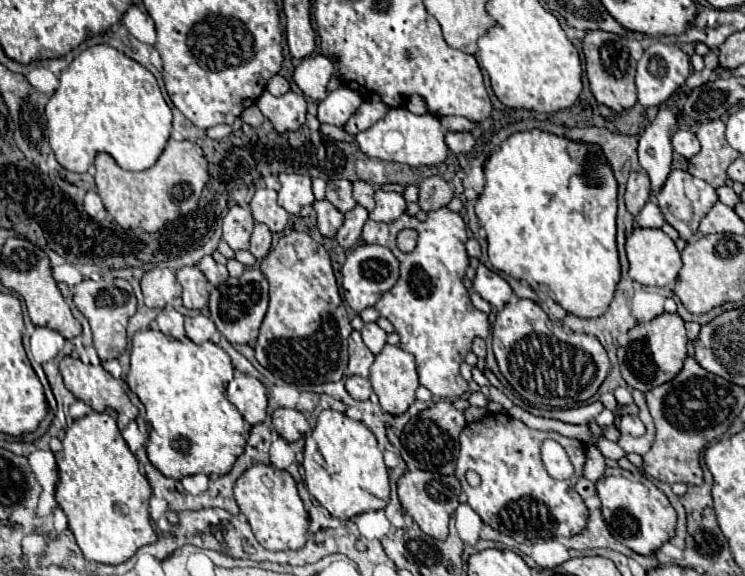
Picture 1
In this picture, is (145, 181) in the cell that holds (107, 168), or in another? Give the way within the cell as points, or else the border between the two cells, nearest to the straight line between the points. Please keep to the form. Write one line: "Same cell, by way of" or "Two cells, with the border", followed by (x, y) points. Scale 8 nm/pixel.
Same cell, by way of (128, 180)

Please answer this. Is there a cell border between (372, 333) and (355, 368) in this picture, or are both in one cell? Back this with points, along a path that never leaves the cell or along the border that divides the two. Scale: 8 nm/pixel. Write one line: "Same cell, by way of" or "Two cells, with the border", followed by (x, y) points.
Two cells, with the border (360, 330), (363, 338), (363, 343), (365, 343), (366, 348), (369, 348), (370, 352), (374, 353), (376, 356)

